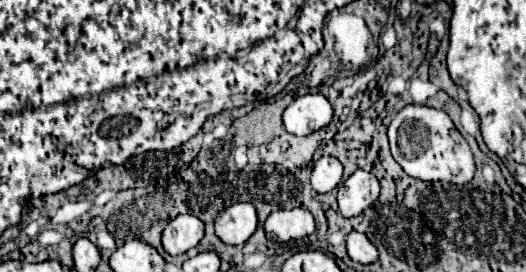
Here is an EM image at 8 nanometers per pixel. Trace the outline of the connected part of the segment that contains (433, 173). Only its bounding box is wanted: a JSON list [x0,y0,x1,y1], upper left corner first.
[389,104,475,184]

